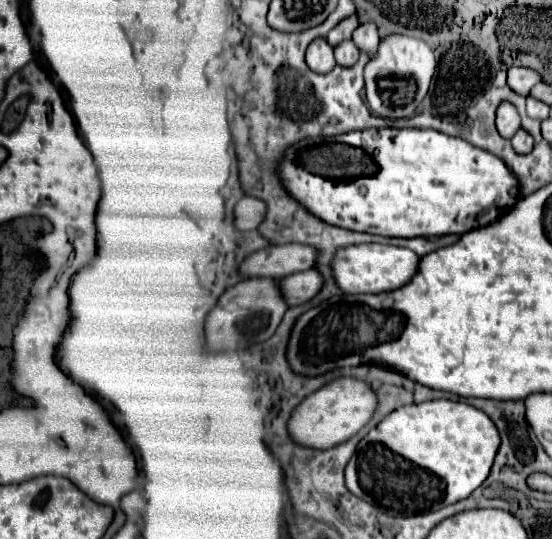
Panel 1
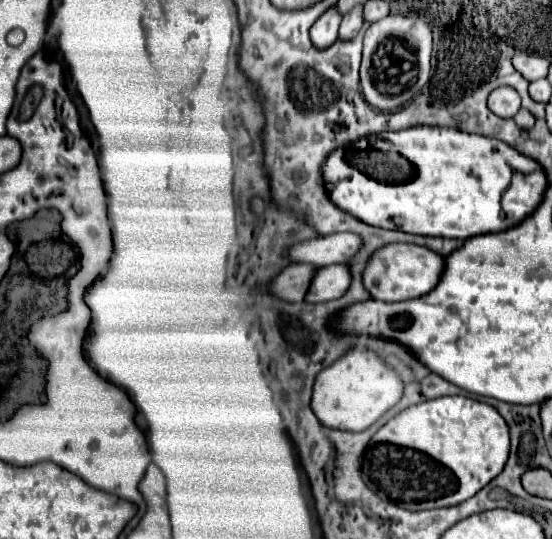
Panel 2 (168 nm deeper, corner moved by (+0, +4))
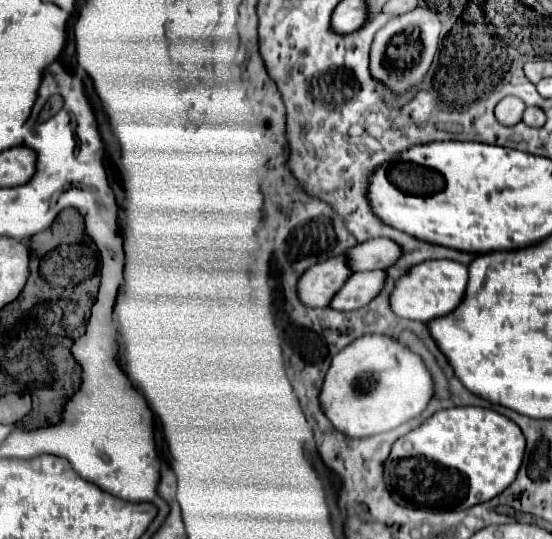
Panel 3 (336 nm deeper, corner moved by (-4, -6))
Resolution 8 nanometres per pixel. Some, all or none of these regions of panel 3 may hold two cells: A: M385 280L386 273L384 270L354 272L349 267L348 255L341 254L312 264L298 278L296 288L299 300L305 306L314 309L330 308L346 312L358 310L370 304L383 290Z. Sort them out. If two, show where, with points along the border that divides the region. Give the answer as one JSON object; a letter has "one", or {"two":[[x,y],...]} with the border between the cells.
{"A":{"two":[[354,273],[334,294],[330,300],[329,307]]}}

